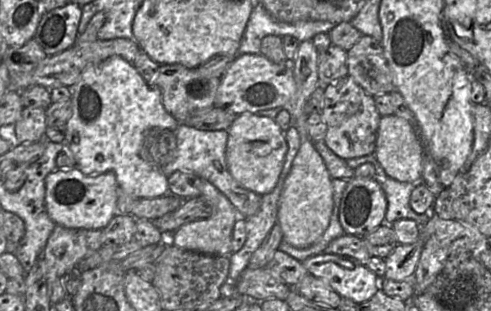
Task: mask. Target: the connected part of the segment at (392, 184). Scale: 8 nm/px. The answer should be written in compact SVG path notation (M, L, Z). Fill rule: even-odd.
M374 154L349 159L346 162L353 170L367 162L374 165L374 179L381 185L387 198L384 224L391 225L399 219L411 219L422 226L429 219L429 214L418 214L410 206L411 192L417 186L423 184L422 182L400 182L390 178L379 165Z

